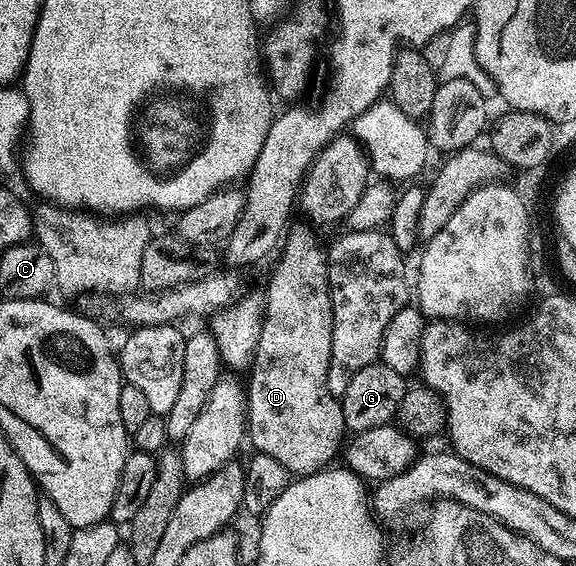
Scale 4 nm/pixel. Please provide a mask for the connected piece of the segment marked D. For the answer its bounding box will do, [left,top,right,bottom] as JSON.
[247,245,346,478]

